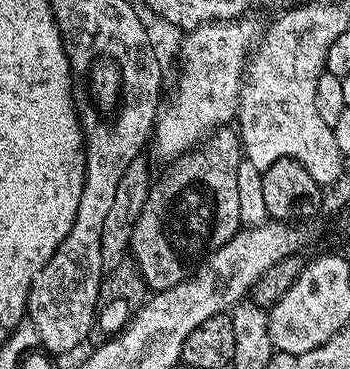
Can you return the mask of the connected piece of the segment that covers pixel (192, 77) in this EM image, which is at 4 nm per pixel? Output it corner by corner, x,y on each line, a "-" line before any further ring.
254,16
240,19
213,20
192,28
179,51
182,77
170,107
158,104
151,136
151,151
161,159
172,161
188,154
202,139
218,127
230,124
238,109
238,97
244,80
248,58
263,33
263,25

